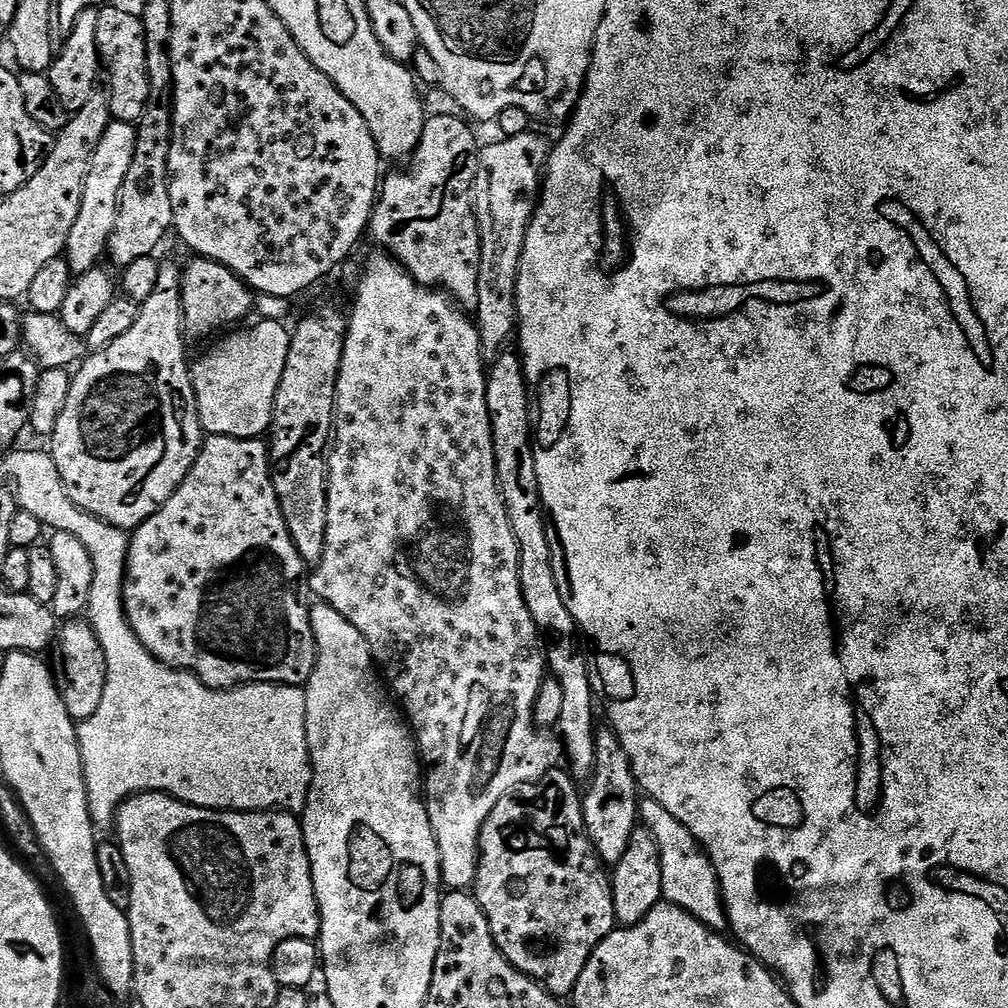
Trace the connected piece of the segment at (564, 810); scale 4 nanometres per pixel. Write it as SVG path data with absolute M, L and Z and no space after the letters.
M553 770L541 780L533 780L531 784L521 784L510 794L494 806L490 818L480 827L480 865L476 871L474 895L482 906L486 918L490 922L490 930L494 934L494 942L498 950L502 950L505 958L516 967L519 972L526 974L532 980L539 980L547 992L557 998L571 997L576 988L578 978L582 978L582 970L586 970L586 962L590 962L590 954L617 927L614 914L614 898L612 897L612 877L609 869L600 863L596 848L590 842L588 831L584 825L584 801L577 781L564 770Z

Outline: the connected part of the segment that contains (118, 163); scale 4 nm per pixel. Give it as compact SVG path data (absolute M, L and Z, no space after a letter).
M112 121L95 150L87 172L86 185L82 186L82 207L78 209L78 218L70 230L70 238L64 247L73 277L79 277L94 270L105 259L108 243L118 220L120 195L124 180L136 152L137 127L130 123Z

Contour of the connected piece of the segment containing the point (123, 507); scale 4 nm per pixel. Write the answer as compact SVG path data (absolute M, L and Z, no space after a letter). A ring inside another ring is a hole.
M161 263L154 294L140 305L138 322L122 338L110 342L106 350L91 353L75 369L66 410L62 410L62 418L58 418L58 426L50 437L52 457L74 506L115 528L134 530L153 516L178 490L206 439L198 418L190 359L184 353L181 275L179 263Z

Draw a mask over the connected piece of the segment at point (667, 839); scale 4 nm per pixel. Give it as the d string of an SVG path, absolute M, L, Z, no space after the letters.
M647 798L641 799L639 819L658 842L664 900L686 910L707 928L727 929L728 915L724 913L724 898L720 894L720 879L716 876L716 867L712 865L708 853L696 841L694 834L690 834L690 830L686 830L686 826L682 826L682 822L678 822L678 818L674 818L674 814L666 810L666 806Z

